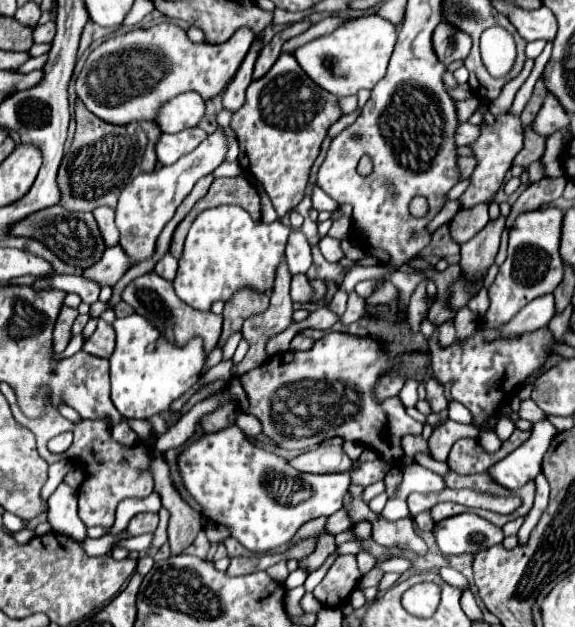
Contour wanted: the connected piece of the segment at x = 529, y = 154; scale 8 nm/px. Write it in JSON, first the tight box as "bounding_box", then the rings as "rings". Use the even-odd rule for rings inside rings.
{"bounding_box":[513,127,546,185],"rings":[[[528,127],[524,133],[526,133],[526,135],[524,135],[524,147],[522,147],[522,151],[514,158],[513,165],[518,165],[524,169],[520,176],[521,182],[530,185],[528,166],[530,163],[534,163],[534,161],[540,159],[542,151],[544,151],[546,139],[540,137],[540,135],[536,135],[536,133],[532,131],[532,127]]]}

